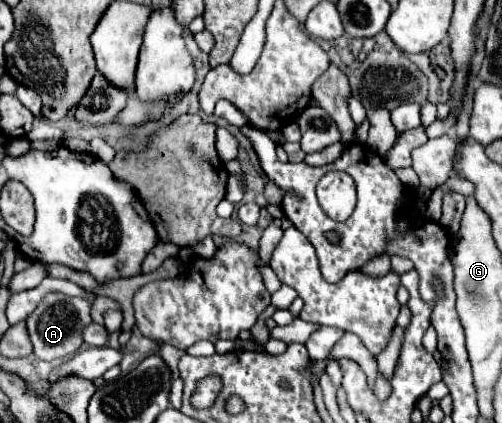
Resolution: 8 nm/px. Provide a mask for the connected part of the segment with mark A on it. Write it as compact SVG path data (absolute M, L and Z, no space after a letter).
M48 292L42 302L38 304L38 308L34 310L34 314L28 316L26 320L26 330L30 336L30 342L34 346L34 354L40 360L56 360L56 358L64 358L68 354L72 354L76 348L80 348L82 344L82 326L90 324L90 310L94 304L96 296L88 294L86 298L76 298L76 296L68 296L62 292Z

